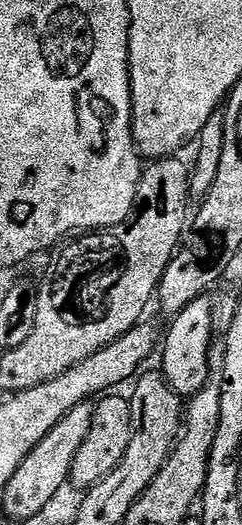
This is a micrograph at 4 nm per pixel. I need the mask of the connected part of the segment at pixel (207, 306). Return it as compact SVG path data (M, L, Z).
M205 296L194 300L177 318L171 319L172 326L162 338L162 353L159 355L164 379L172 386L172 391L179 394L181 399L193 398L208 383L209 356L214 345L214 302Z

